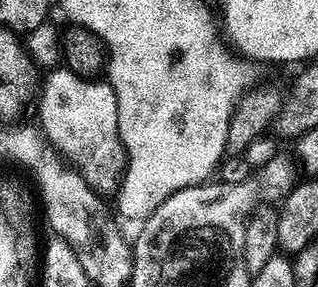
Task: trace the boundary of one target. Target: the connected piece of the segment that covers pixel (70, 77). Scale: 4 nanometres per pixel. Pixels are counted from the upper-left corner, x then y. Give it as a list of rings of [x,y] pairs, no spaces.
[[[55,68],[47,79],[42,79],[39,94],[37,125],[44,136],[63,157],[94,188],[118,187],[126,154],[117,128],[117,96],[110,82],[91,76],[74,74],[66,68]]]

